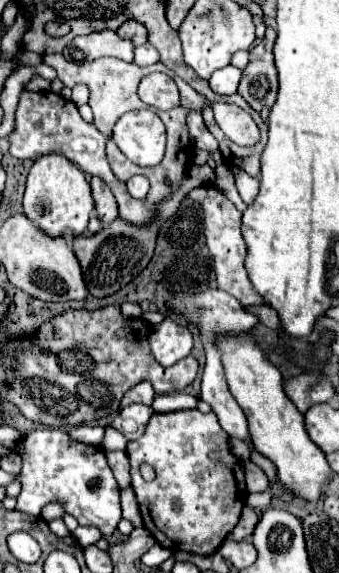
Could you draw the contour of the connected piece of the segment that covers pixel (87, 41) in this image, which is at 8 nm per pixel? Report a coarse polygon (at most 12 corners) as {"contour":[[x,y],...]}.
{"contour":[[115,31],[75,37],[63,55],[75,63],[117,57],[131,63],[133,43]]}

